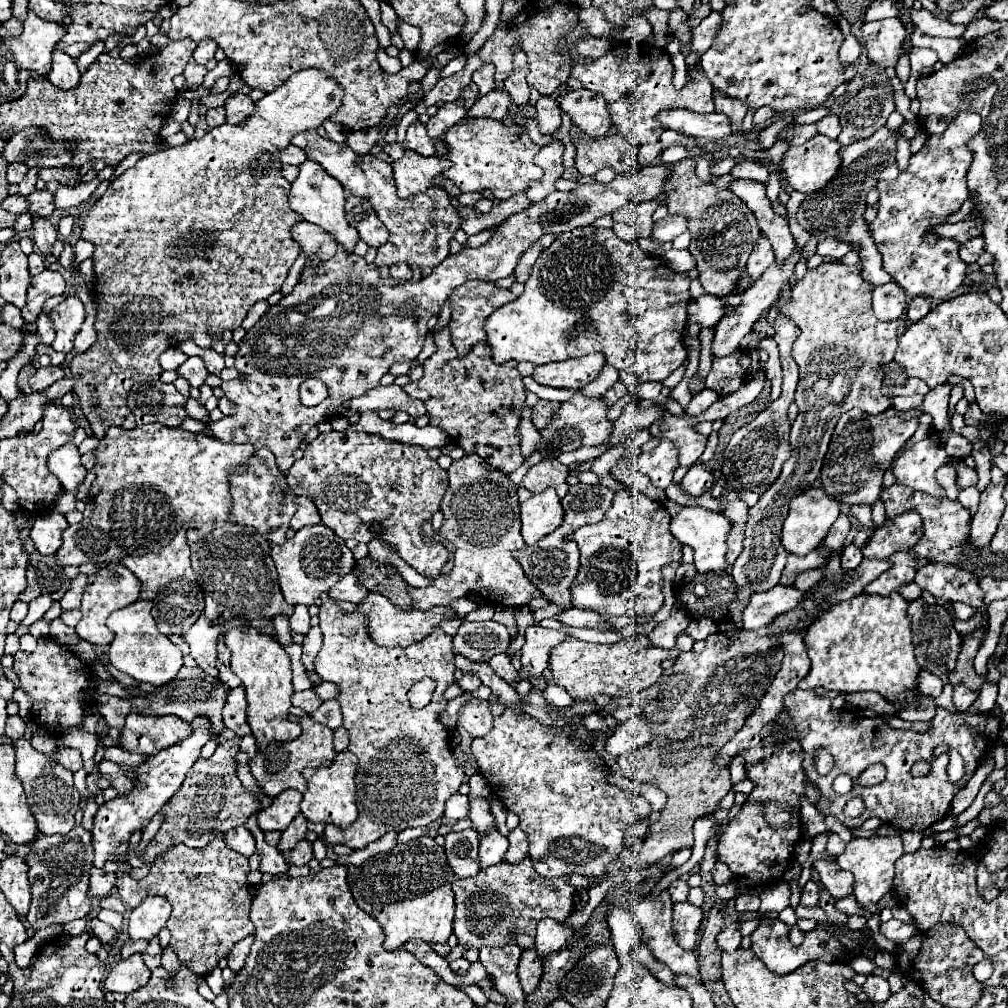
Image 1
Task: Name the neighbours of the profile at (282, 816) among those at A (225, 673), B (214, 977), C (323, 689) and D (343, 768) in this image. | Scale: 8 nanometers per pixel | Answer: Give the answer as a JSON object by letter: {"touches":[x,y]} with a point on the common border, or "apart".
{"A":"apart","B":"apart","C":"apart","D":{"touches":[299,804]}}

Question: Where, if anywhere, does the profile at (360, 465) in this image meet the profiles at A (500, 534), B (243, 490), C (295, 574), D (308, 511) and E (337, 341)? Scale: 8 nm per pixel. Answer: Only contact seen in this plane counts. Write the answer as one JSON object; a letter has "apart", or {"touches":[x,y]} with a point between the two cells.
{"A":{"touches":[444,490]},"B":{"touches":[288,485]},"C":{"touches":[333,531]},"D":{"touches":[314,504]},"E":{"touches":[290,467]}}

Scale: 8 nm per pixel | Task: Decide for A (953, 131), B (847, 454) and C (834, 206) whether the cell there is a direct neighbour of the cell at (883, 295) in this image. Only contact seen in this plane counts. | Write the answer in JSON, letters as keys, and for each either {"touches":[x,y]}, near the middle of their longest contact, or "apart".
{"A":{"touches":[900,286]},"B":"apart","C":{"touches":[882,285]}}

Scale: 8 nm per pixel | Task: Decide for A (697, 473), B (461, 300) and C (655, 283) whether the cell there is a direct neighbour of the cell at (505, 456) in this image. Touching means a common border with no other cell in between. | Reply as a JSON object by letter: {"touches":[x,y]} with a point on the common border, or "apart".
{"A":"apart","B":{"touches":[455,347]},"C":{"touches":[494,360]}}

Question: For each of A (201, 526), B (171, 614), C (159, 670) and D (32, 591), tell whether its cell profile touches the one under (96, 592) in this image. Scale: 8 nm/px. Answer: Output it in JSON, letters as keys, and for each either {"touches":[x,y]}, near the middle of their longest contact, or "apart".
{"A":{"touches":[110,562]},"B":{"touches":[132,573]},"C":{"touches":[109,615]},"D":"apart"}

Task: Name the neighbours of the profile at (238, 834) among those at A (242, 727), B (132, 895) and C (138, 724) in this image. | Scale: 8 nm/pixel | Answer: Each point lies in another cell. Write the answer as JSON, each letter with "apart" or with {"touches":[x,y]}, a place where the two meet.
{"A":"apart","B":{"touches":[233,849]},"C":"apart"}

